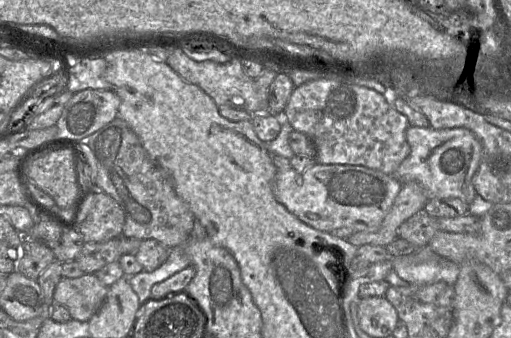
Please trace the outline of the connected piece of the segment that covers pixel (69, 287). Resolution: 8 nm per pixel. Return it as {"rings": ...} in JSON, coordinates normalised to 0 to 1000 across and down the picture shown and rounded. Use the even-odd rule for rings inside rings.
{"rings":[[[166,808],[155,822],[119,822],[112,837],[106,896],[129,908],[139,941],[157,953],[174,947],[194,920],[211,864],[184,811]]]}

